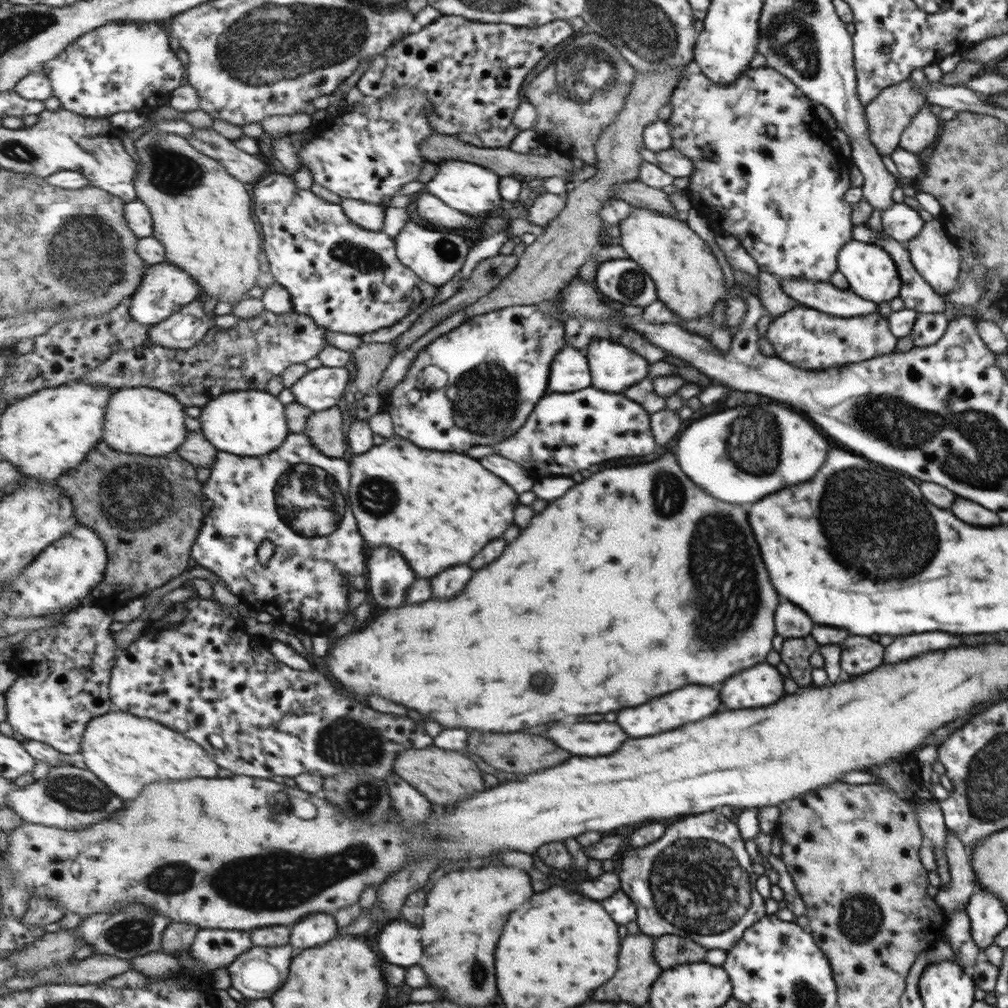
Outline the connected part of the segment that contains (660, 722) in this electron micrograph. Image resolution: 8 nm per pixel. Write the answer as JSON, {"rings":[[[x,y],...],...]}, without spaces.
{"rings":[[[689,686],[689,688],[679,688],[677,692],[669,692],[665,696],[659,696],[657,700],[651,700],[649,704],[641,704],[637,708],[627,708],[617,712],[617,724],[619,728],[629,736],[629,738],[641,738],[641,736],[651,736],[659,734],[677,726],[683,726],[687,722],[701,720],[709,714],[715,712],[715,704],[719,706],[719,698],[715,696],[717,692],[709,686]]]}

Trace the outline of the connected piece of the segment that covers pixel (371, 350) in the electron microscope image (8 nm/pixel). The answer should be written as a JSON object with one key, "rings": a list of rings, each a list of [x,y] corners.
{"rings":[[[361,343],[353,351],[357,366],[355,385],[353,389],[367,394],[376,394],[384,370],[391,365],[397,354],[396,344],[389,343]]]}

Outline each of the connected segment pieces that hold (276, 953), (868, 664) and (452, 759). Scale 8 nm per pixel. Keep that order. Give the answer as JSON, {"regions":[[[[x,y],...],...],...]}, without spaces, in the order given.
{"regions":[[[[291,944],[277,946],[277,948],[253,945],[227,967],[232,980],[231,987],[238,990],[246,998],[271,999],[271,996],[287,982],[291,962],[293,962],[293,946]]],[[[849,636],[839,644],[839,648],[839,666],[847,674],[863,674],[873,670],[877,664],[881,664],[883,658],[883,646],[879,642],[871,642],[865,636]]],[[[427,748],[427,750],[409,750],[403,752],[397,758],[395,764],[395,772],[409,780],[409,784],[413,784],[415,788],[421,788],[421,792],[425,792],[425,796],[429,796],[429,800],[433,800],[435,804],[451,804],[451,802],[459,802],[463,798],[467,798],[469,794],[477,794],[485,790],[485,780],[483,780],[483,772],[477,766],[477,762],[473,762],[471,758],[459,754],[459,752],[447,752],[441,748]]]]}

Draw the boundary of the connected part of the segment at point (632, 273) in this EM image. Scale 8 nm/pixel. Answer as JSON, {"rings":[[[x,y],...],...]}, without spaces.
{"rings":[[[607,260],[597,264],[595,286],[601,295],[622,305],[645,308],[657,299],[648,274],[633,260]]]}

